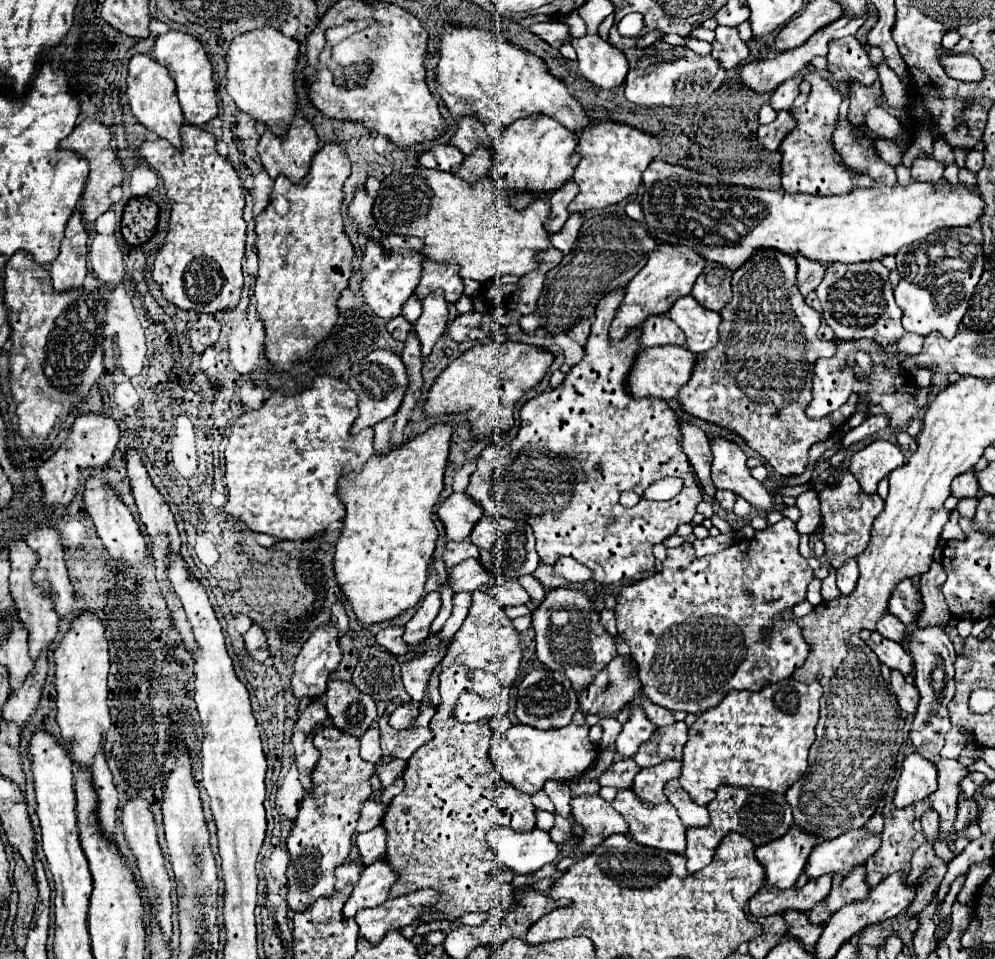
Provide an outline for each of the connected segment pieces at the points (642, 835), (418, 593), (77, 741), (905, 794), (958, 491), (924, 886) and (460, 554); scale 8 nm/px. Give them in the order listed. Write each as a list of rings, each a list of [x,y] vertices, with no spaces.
[[[623,789],[617,793],[613,807],[617,813],[621,813],[627,823],[629,823],[629,835],[633,841],[647,845],[647,847],[655,847],[661,851],[671,851],[671,853],[683,853],[685,851],[685,827],[683,821],[679,819],[675,807],[671,807],[671,803],[661,803],[655,807],[647,807],[643,805],[635,793],[631,789]]]
[[[435,425],[395,451],[389,451],[381,457],[373,455],[359,473],[339,479],[337,493],[345,505],[345,527],[335,545],[335,579],[341,593],[351,603],[359,625],[365,629],[403,615],[423,597],[427,569],[437,541],[437,529],[433,525],[431,513],[439,493],[443,491],[443,473],[449,455],[451,433],[451,425]]]
[[[83,609],[73,621],[65,637],[55,649],[55,687],[57,687],[57,723],[61,727],[63,741],[69,743],[75,765],[85,765],[93,773],[93,785],[99,795],[99,825],[105,835],[115,831],[117,811],[117,789],[113,785],[111,771],[107,767],[103,745],[105,733],[111,725],[107,707],[107,673],[109,673],[109,651],[105,639],[105,627],[99,617]]]
[[[919,753],[909,755],[903,761],[903,771],[895,789],[895,807],[903,809],[917,801],[925,801],[937,791],[937,771],[935,765],[923,759]]]
[[[969,471],[969,473],[963,473],[959,477],[953,479],[951,483],[951,495],[957,497],[957,499],[965,499],[965,497],[977,497],[979,493],[979,483],[975,479],[975,473]]]
[[[925,843],[915,851],[911,859],[911,871],[907,875],[907,883],[915,885],[915,899],[907,907],[907,917],[917,917],[919,911],[923,911],[927,903],[931,903],[945,873],[947,863],[933,853],[931,843]]]
[[[469,539],[467,541],[447,541],[445,551],[443,551],[443,561],[449,569],[469,557],[479,559],[479,549]]]

